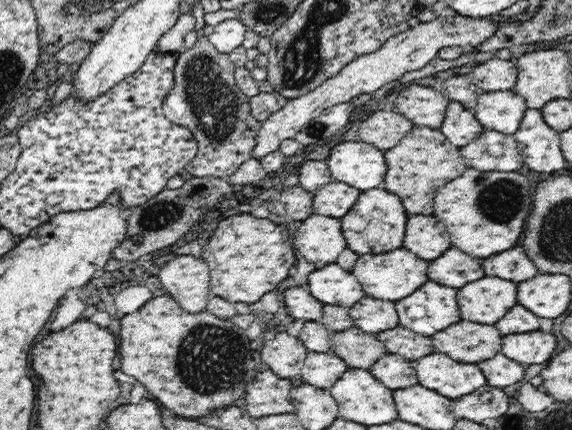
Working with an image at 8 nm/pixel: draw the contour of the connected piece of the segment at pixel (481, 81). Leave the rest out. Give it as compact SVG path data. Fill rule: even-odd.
M494 57L474 67L470 75L481 92L494 92L513 89L517 72L513 60Z

